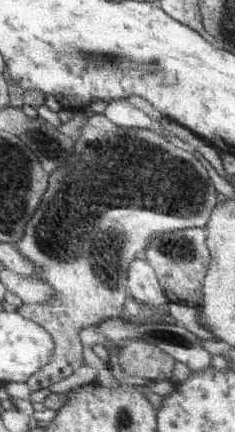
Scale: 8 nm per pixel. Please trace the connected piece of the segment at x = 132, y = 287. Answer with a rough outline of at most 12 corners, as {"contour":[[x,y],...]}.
{"contour":[[143,255],[132,261],[130,297],[151,308],[169,303],[155,268]]}

